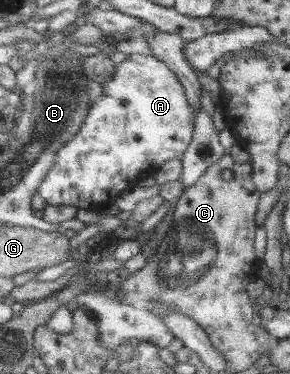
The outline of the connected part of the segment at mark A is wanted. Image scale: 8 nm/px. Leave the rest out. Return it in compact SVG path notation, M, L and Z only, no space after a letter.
M133 53L119 64L115 73L103 83L103 95L92 100L92 111L78 134L63 149L58 151L57 163L49 171L39 194L51 206L74 206L76 209L106 211L116 205L119 196L127 188L140 185L143 175L156 171L169 159L182 159L180 180L185 189L195 185L199 178L217 163L228 149L219 143L219 130L207 111L194 114L182 81L160 59L150 55Z

